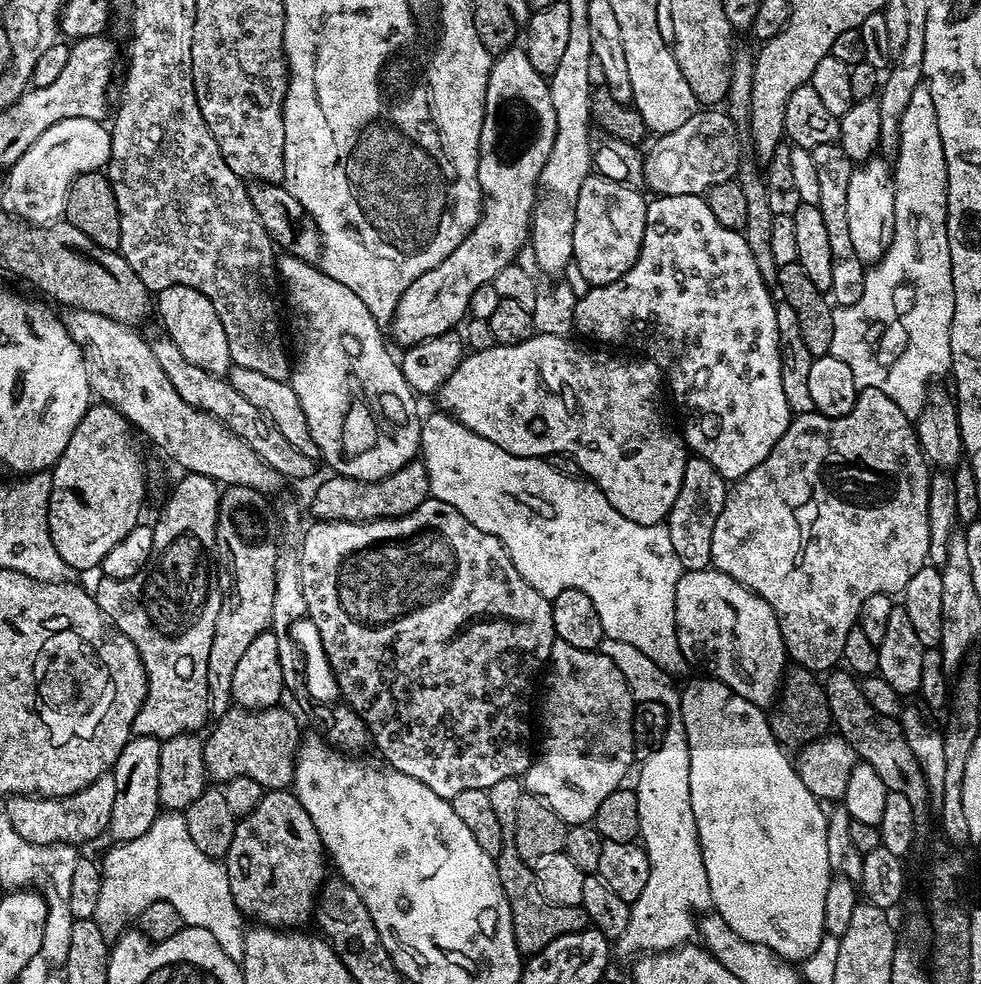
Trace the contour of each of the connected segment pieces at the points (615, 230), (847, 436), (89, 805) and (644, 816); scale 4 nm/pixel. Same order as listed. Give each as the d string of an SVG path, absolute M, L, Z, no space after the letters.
M599 174L585 178L578 195L572 256L574 268L580 271L585 285L609 284L622 278L622 274L634 266L642 250L648 209L648 200L640 190L627 182L614 182Z
M873 388L859 389L856 393L854 410L850 410L850 414L846 414L837 420L832 420L829 416L822 416L815 410L801 412L799 415L800 424L816 424L816 432L812 432L812 436L808 436L808 444L802 444L802 446L814 446L814 444L826 446L826 454L820 460L814 482L812 482L811 493L816 508L812 512L812 517L814 517L812 528L808 530L810 536L806 538L808 541L807 561L802 564L802 566L805 566L805 570L794 570L794 572L804 572L804 574L782 574L782 576L778 576L776 556L772 560L772 552L766 556L764 548L758 548L758 544L732 544L732 516L728 516L728 520L724 520L724 532L720 532L720 544L710 544L710 550L712 551L711 567L716 568L719 572L730 574L730 578L734 578L736 582L742 582L742 586L756 592L770 605L778 618L778 626L782 630L784 647L788 649L789 657L799 667L808 668L817 674L827 674L841 663L844 647L846 646L846 634L850 634L850 630L857 627L862 602L866 602L866 598L870 598L870 594L886 593L896 596L903 593L906 582L910 582L910 578L914 574L918 574L918 570L929 563L930 522L927 518L927 502L930 465L924 458L924 451L920 448L913 421L909 420L906 414L902 414L902 410L898 410L898 402L894 402L894 398L886 398L886 394L882 394L882 390L874 390Z
M109 774L98 778L90 786L69 796L18 796L9 795L3 801L6 814L10 814L10 826L35 844L70 844L81 846L102 837L108 831L110 810L114 810L116 783Z
M640 764L638 776L634 783L640 819L638 840L650 862L650 878L646 878L646 890L630 905L630 922L614 944L615 951L617 948L631 958L687 945L698 932L696 908L704 910L712 903L690 806L690 768L646 768Z

